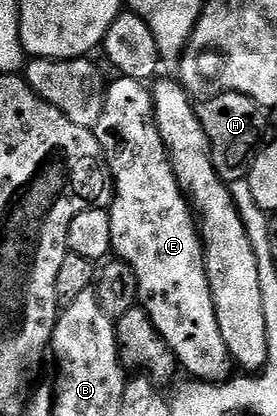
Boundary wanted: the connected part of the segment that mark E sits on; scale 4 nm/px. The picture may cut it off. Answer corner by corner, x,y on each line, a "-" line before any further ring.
118,75
117,80
108,81
105,101
99,114
99,122
92,128
109,163
109,174
113,177
113,203
107,211
111,218
112,255
127,262
135,270
137,303
151,318
155,330
167,342
175,354
178,365
190,372
197,382
220,384
230,379
235,365
219,334
219,322
215,318
215,302
211,298
211,286
207,282
205,269
205,247
201,245
199,225
190,205
189,197
181,191
175,178
175,170
169,161
163,138
157,129
153,113
153,93
142,81

